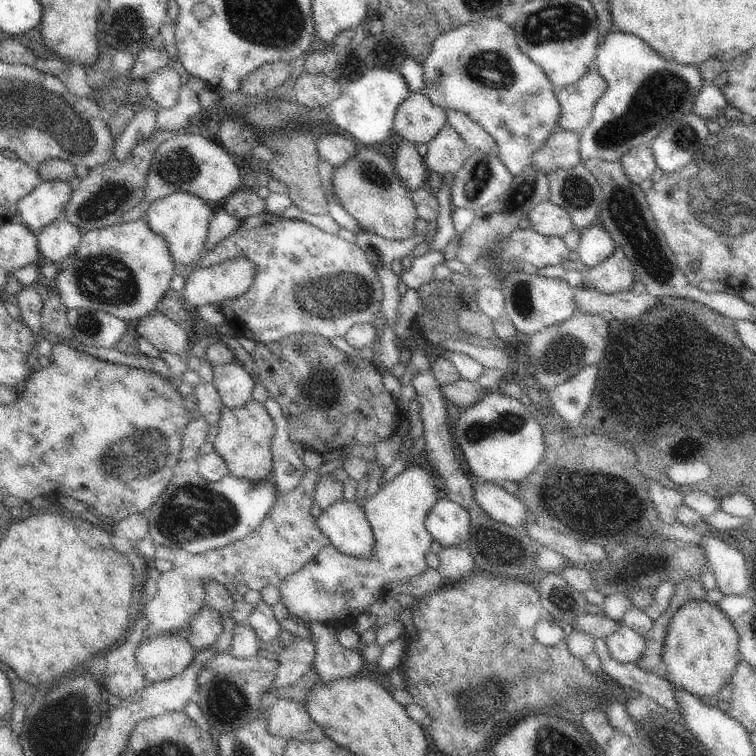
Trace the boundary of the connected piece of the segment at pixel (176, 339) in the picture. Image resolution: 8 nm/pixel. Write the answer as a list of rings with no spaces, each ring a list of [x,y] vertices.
[[[157,311],[133,323],[131,328],[136,335],[144,337],[158,350],[181,357],[192,340],[189,330]]]

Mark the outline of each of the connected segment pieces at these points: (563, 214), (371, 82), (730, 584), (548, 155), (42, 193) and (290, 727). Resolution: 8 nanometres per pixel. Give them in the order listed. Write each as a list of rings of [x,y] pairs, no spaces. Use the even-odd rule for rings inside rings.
[[[551,201],[538,204],[526,217],[526,221],[538,234],[546,237],[563,237],[573,232],[572,220],[566,210]]]
[[[374,68],[348,85],[329,106],[330,121],[356,139],[360,146],[375,148],[386,141],[393,132],[396,112],[400,104],[411,96],[408,84],[399,70]]]
[[[715,533],[705,536],[701,544],[706,552],[708,571],[716,577],[716,588],[724,596],[744,597],[750,588],[750,576],[744,556],[718,539]]]
[[[562,129],[554,132],[548,142],[532,156],[531,165],[536,166],[536,170],[542,170],[546,176],[550,176],[558,168],[574,168],[576,164],[583,162],[580,140],[581,134],[578,132],[566,132]]]
[[[43,182],[29,196],[18,202],[16,215],[22,219],[22,224],[32,234],[38,235],[62,217],[64,208],[68,206],[74,186],[69,182]]]
[[[278,698],[267,712],[267,730],[286,741],[317,742],[325,738],[322,728],[310,719],[303,702],[297,698]]]

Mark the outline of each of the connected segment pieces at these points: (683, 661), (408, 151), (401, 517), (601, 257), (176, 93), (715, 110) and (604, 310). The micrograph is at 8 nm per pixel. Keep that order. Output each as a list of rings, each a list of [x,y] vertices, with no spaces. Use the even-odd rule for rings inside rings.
[[[690,600],[676,612],[668,626],[662,646],[664,677],[674,687],[684,688],[692,694],[716,696],[723,686],[730,684],[739,654],[740,636],[732,621],[718,606],[706,600]]]
[[[404,139],[399,144],[396,161],[392,165],[408,194],[425,186],[429,172],[414,145]]]
[[[419,463],[413,465],[416,466],[406,468],[392,482],[382,484],[374,496],[361,501],[376,538],[372,558],[344,555],[329,543],[301,570],[280,584],[280,600],[296,621],[326,622],[331,628],[351,626],[375,601],[385,598],[383,589],[390,582],[406,582],[426,572],[426,554],[431,552],[433,537],[425,528],[425,522],[428,512],[439,501],[438,488],[432,470],[422,468]]]
[[[596,222],[580,232],[578,242],[578,258],[590,269],[602,264],[616,250],[616,244],[605,228]]]
[[[167,65],[156,70],[154,74],[146,76],[145,82],[150,99],[161,109],[172,109],[178,104],[182,82],[172,67]]]
[[[702,84],[700,92],[694,98],[692,113],[700,118],[724,122],[724,114],[728,104],[724,92],[715,84]]]
[[[582,286],[575,288],[576,309],[580,313],[597,313],[607,316],[609,321],[632,320],[650,312],[656,306],[662,306],[660,297],[652,296],[647,291],[640,294],[633,290],[618,294],[602,294],[596,288]]]

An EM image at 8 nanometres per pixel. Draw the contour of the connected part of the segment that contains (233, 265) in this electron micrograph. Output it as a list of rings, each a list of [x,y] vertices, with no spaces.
[[[242,256],[218,262],[218,264],[209,267],[196,266],[186,280],[181,298],[192,310],[206,306],[221,306],[222,302],[240,298],[244,292],[248,292],[248,288],[254,282],[254,276],[256,276],[256,264]]]

